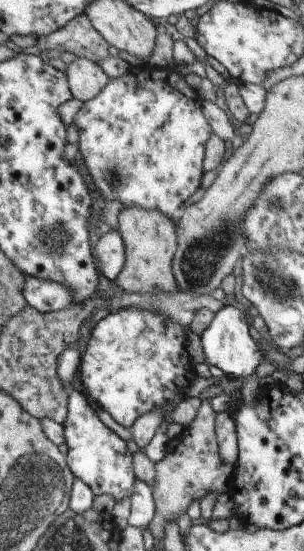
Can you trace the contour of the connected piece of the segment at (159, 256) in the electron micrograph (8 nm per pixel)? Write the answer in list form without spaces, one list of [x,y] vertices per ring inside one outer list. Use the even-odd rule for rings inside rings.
[[[127,207],[119,213],[117,230],[126,246],[126,265],[117,278],[123,290],[151,294],[179,290],[173,268],[179,247],[178,224],[167,213],[157,209]]]

